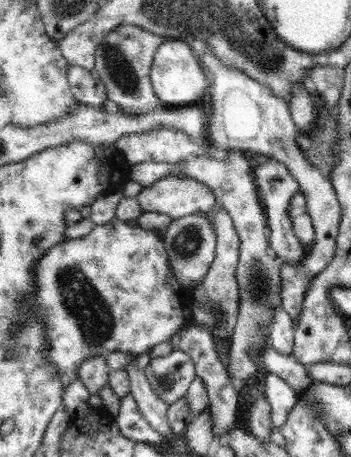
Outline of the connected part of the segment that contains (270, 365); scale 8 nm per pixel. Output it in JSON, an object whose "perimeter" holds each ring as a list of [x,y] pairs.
{"perimeter":[[[266,343],[264,353],[260,355],[267,373],[274,373],[278,377],[284,379],[288,385],[292,386],[296,391],[306,390],[312,378],[308,376],[308,368],[303,363],[300,363],[296,357],[292,355],[282,355],[278,353],[272,345]]]}

